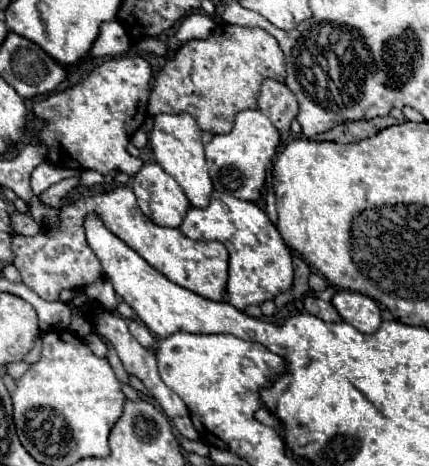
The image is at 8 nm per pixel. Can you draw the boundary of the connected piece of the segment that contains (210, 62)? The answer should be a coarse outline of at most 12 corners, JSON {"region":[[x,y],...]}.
{"region":[[219,24],[155,76],[149,114],[227,134],[285,80],[277,40]]}

